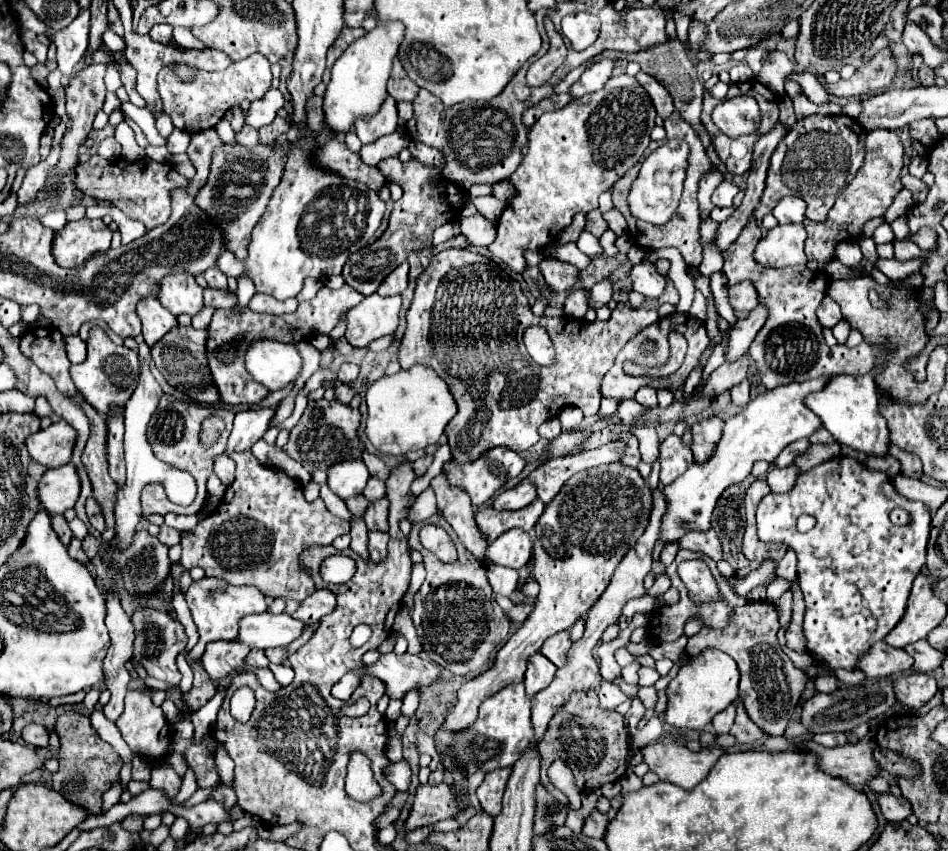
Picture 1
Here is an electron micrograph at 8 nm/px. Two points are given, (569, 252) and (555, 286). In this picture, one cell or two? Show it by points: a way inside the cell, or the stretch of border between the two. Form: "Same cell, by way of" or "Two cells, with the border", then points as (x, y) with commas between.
Two cells, with the border (545, 254), (552, 255), (556, 260), (560, 260), (560, 262), (572, 264), (572, 266), (576, 266), (580, 271)

